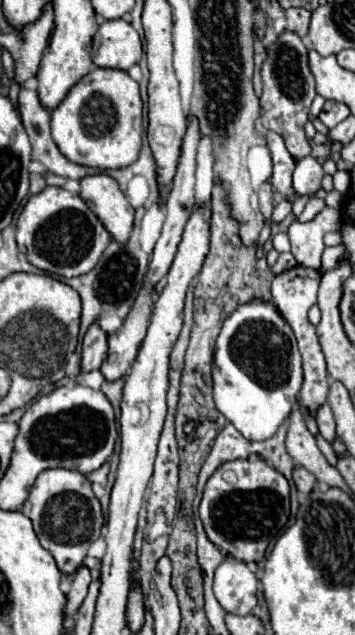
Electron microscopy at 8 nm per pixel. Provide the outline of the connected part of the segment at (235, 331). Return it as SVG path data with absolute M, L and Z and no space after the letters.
M252 299L226 317L216 339L212 377L216 409L246 439L266 441L276 433L298 399L304 371L292 327L272 303Z

